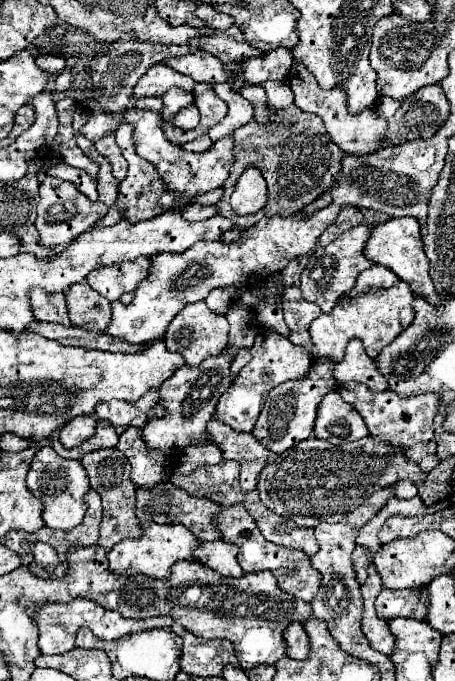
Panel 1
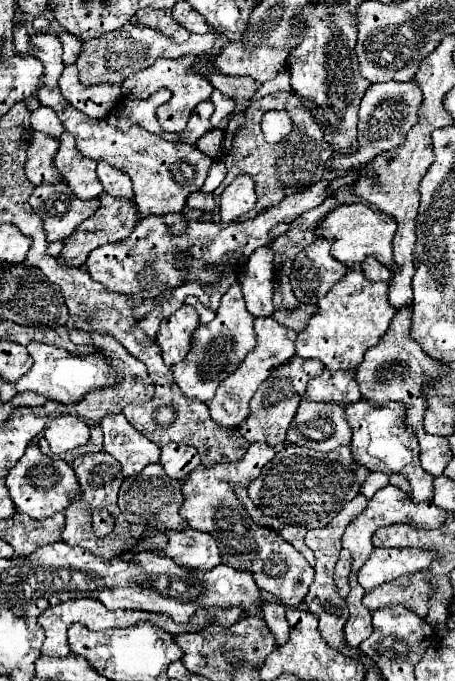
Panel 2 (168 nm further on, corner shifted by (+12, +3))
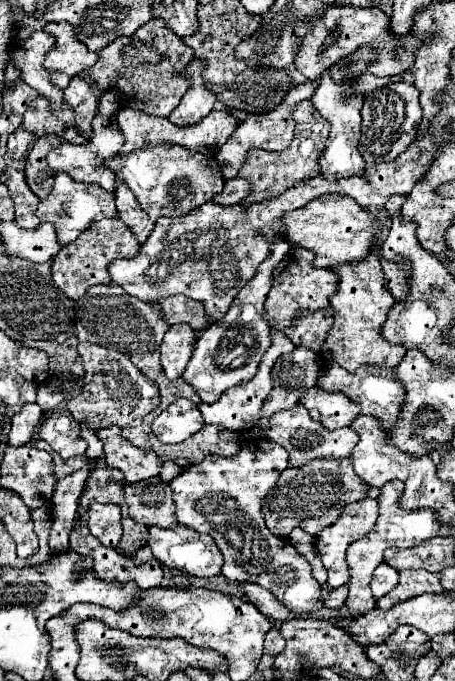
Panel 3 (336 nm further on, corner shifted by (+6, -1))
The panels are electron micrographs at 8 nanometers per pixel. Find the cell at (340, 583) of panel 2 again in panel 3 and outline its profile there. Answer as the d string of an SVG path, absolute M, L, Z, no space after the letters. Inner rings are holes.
M348 584L332 590L332 592L328 594L328 598L324 600L324 606L326 606L326 608L340 608L340 606L344 606L346 598L348 598Z

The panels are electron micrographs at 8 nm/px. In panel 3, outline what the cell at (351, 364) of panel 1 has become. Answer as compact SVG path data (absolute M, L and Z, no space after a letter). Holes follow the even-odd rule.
M318 386L306 390L306 394L302 394L300 403L308 410L316 408L320 410L320 422L330 430L350 426L352 420L360 414L358 402L350 400L342 392L328 392Z

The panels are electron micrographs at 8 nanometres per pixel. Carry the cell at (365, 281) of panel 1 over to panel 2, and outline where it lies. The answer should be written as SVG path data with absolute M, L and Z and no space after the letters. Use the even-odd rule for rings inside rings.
M366 258L362 264L360 264L360 268L362 268L362 272L364 272L364 276L368 278L368 280L382 280L382 282L388 282L388 280L392 280L392 272L386 268L386 266L382 266L376 258Z

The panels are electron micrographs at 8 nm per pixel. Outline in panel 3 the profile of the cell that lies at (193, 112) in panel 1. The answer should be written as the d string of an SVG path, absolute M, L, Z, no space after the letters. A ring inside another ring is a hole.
M194 58L192 62L188 62L188 66L182 70L180 76L184 80L190 80L190 88L186 90L180 104L169 116L172 124L192 126L192 124L198 124L204 116L208 116L212 112L218 98L206 86L202 72L204 72L204 62L200 58Z

